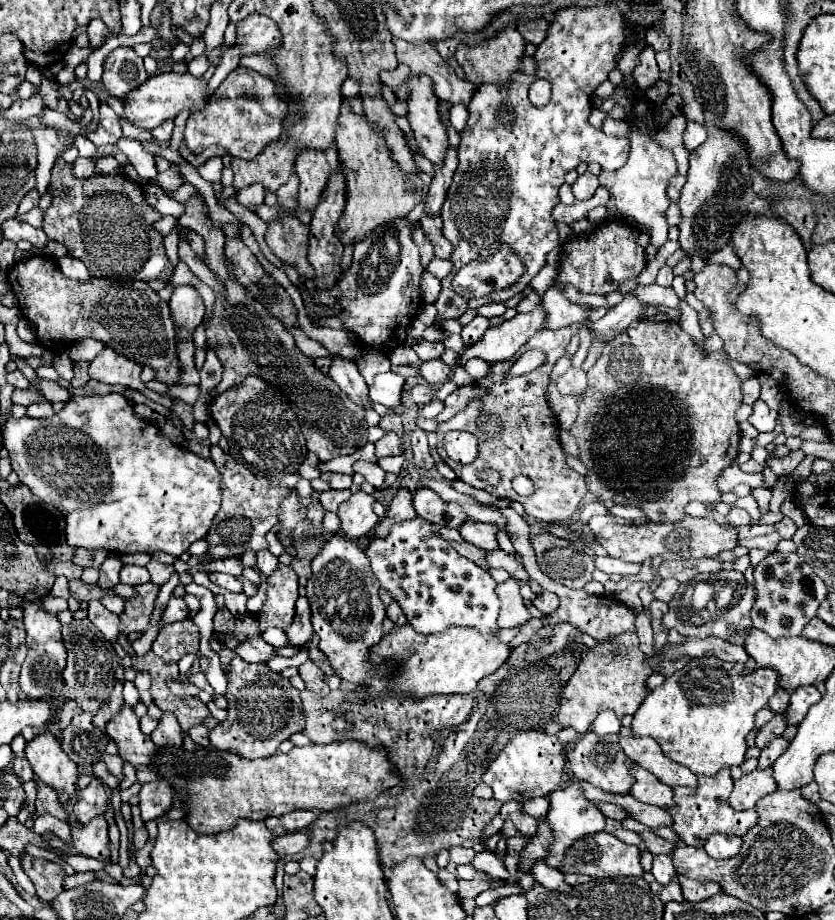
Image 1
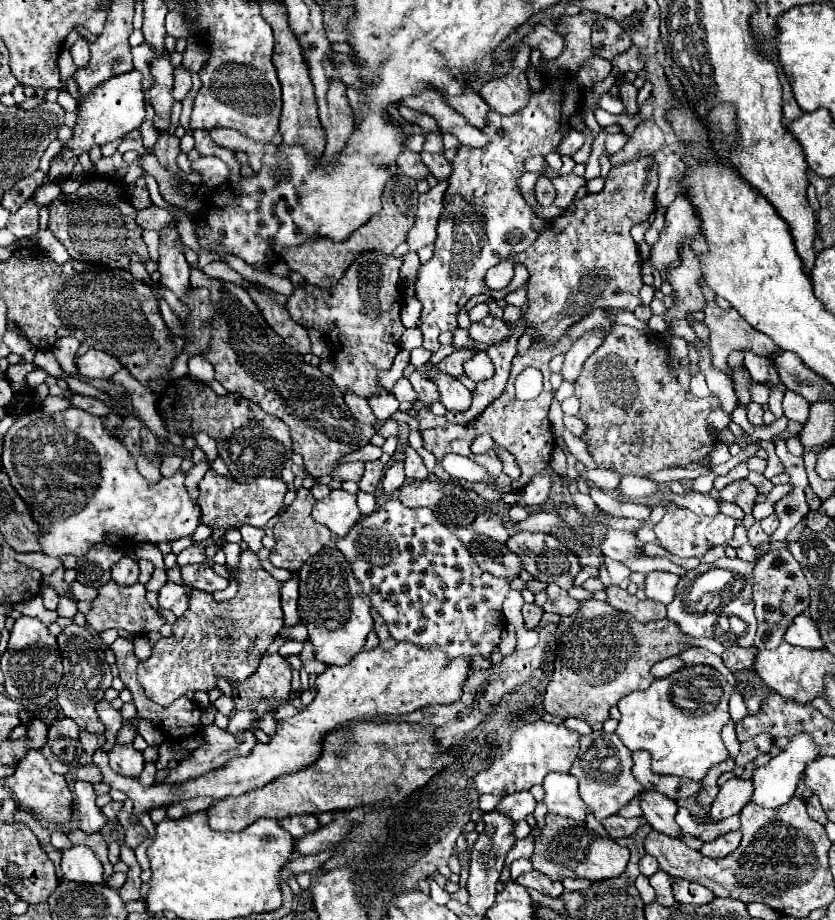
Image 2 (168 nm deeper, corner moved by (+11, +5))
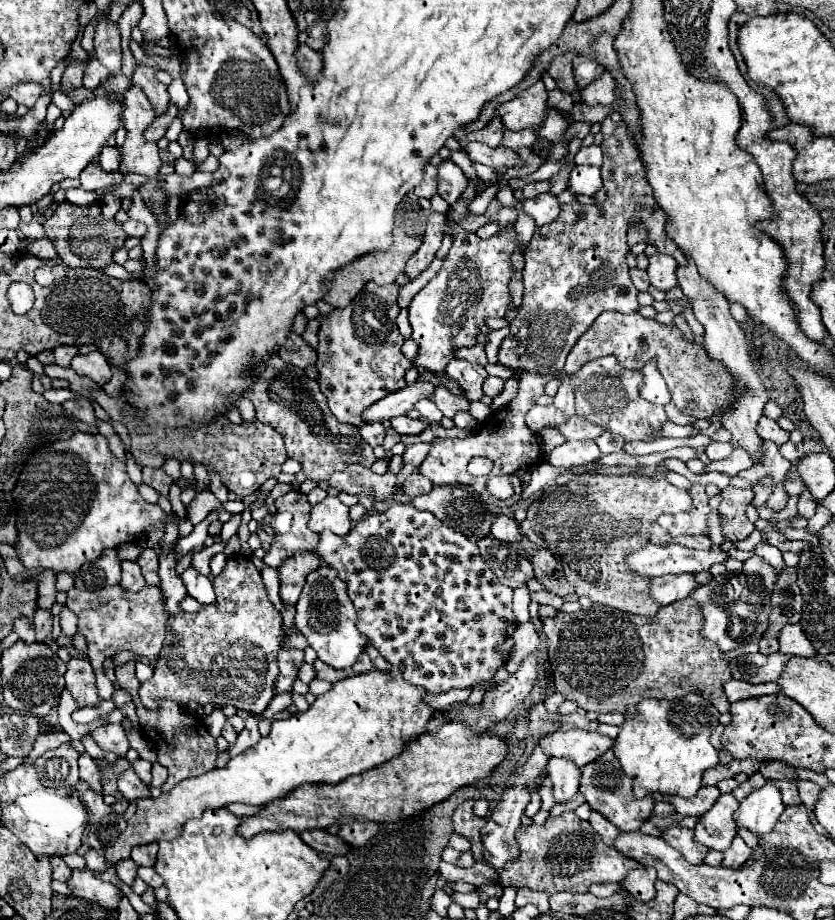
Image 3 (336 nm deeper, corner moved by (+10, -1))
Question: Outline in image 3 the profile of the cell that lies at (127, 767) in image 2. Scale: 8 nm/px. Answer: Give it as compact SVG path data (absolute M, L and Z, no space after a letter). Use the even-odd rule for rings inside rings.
M127 768L125 772L119 774L117 778L117 784L119 784L119 792L129 800L137 800L137 798L147 798L149 796L149 788L141 782L141 778L135 774L133 768Z

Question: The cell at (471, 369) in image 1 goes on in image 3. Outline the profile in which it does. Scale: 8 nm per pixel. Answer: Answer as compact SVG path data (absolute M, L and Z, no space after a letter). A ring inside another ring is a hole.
M489 376L485 382L483 382L483 392L487 396L497 396L501 394L503 390L503 380L501 378L495 378L495 376Z

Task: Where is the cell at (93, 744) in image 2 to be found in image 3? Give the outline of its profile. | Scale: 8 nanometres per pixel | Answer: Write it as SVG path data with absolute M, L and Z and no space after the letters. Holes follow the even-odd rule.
M81 754L79 756L79 774L81 778L97 792L101 792L101 784L99 784L99 770L95 760L89 754Z

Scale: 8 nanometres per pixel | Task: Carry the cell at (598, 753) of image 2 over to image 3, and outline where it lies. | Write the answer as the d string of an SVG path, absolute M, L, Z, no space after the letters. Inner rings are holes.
M607 750L597 760L589 762L587 766L581 768L581 788L579 788L579 792L585 796L585 800L589 802L589 806L595 812L603 814L609 822L613 822L623 832L637 830L651 816L651 808L655 804L655 800L651 796L635 798L635 794L633 794L633 778L627 776L621 770L621 764L615 758L613 750Z

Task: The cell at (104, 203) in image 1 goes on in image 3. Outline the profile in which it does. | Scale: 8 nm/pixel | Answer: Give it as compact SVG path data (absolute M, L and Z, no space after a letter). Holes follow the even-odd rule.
M61 202L57 210L51 214L51 218L43 224L43 228L47 238L53 242L57 254L67 266L97 268L97 270L113 264L113 252L123 248L125 240L129 238L115 218L111 220L103 218L99 204L77 206L71 202Z

